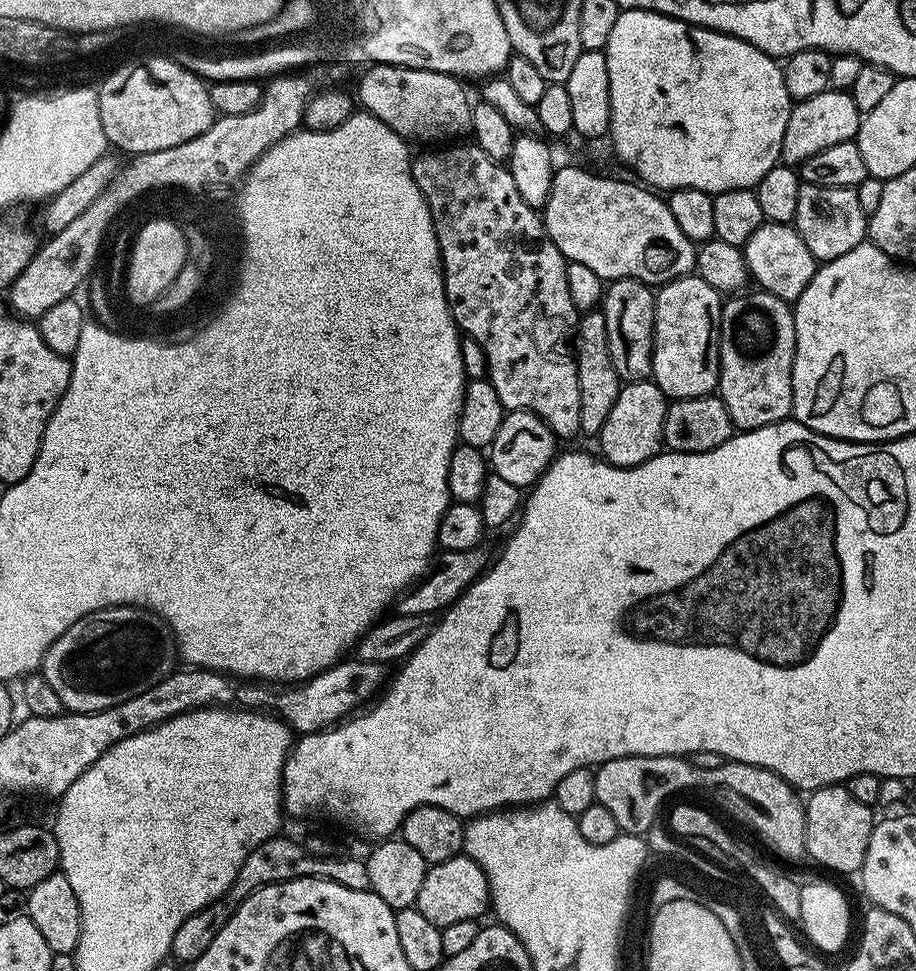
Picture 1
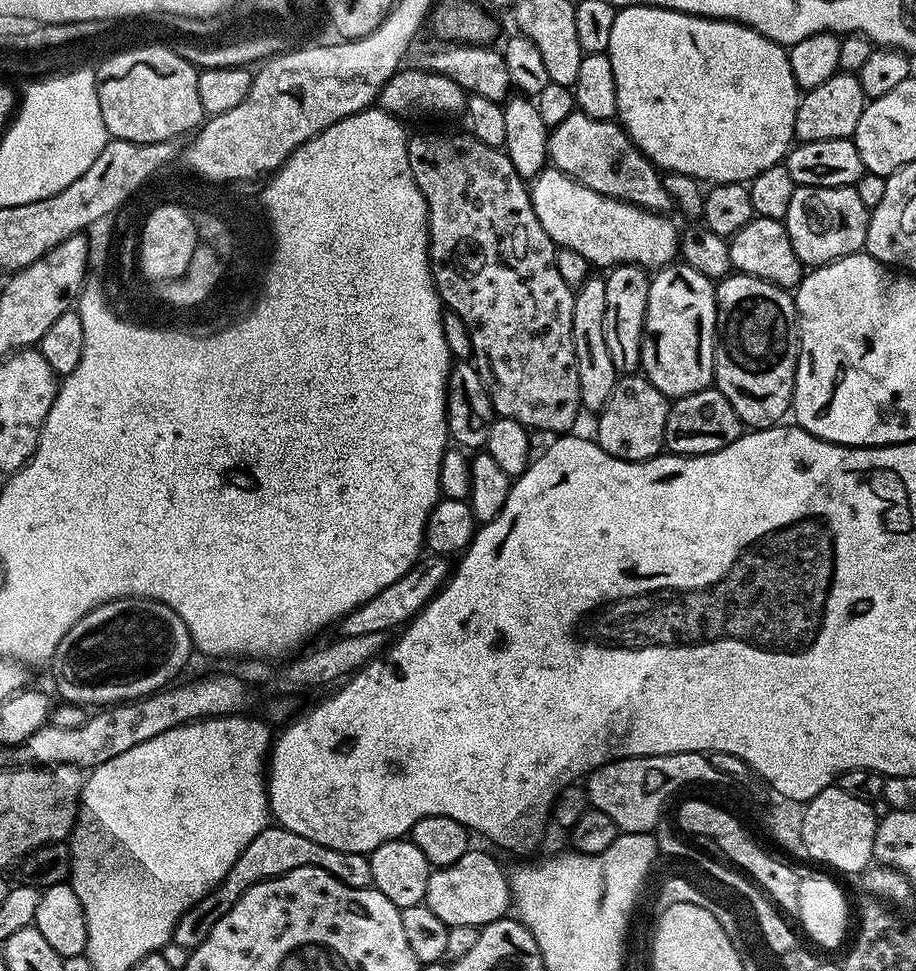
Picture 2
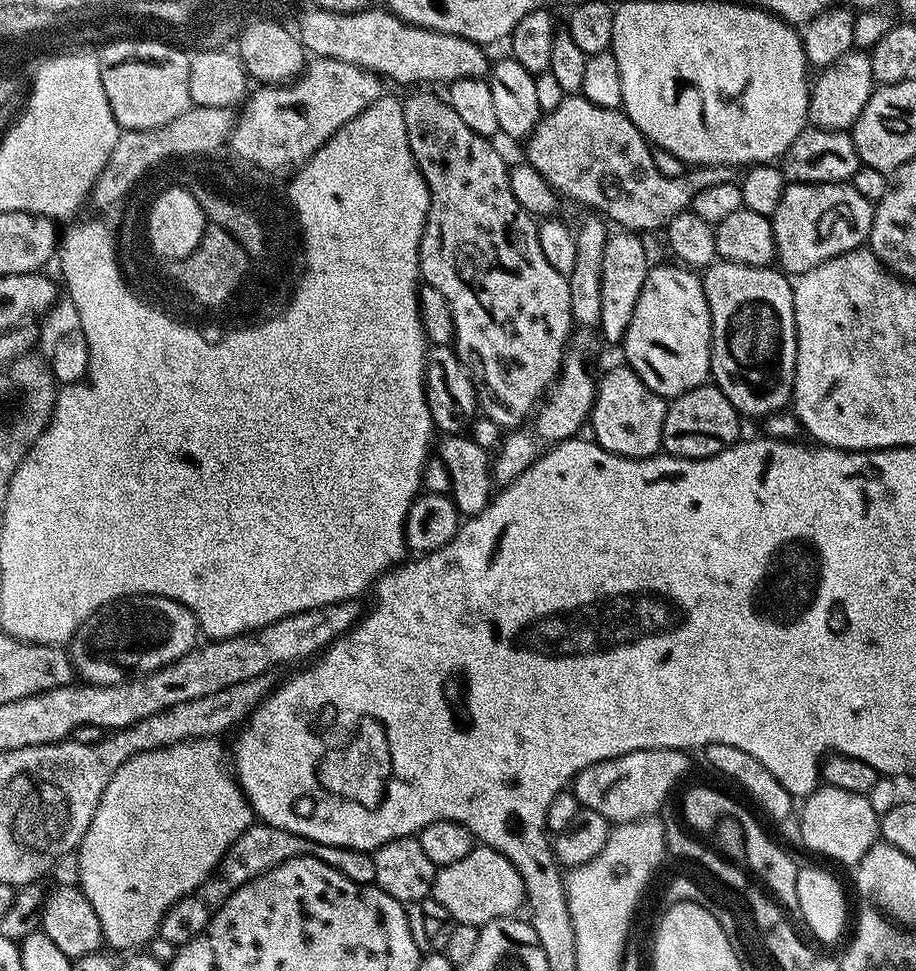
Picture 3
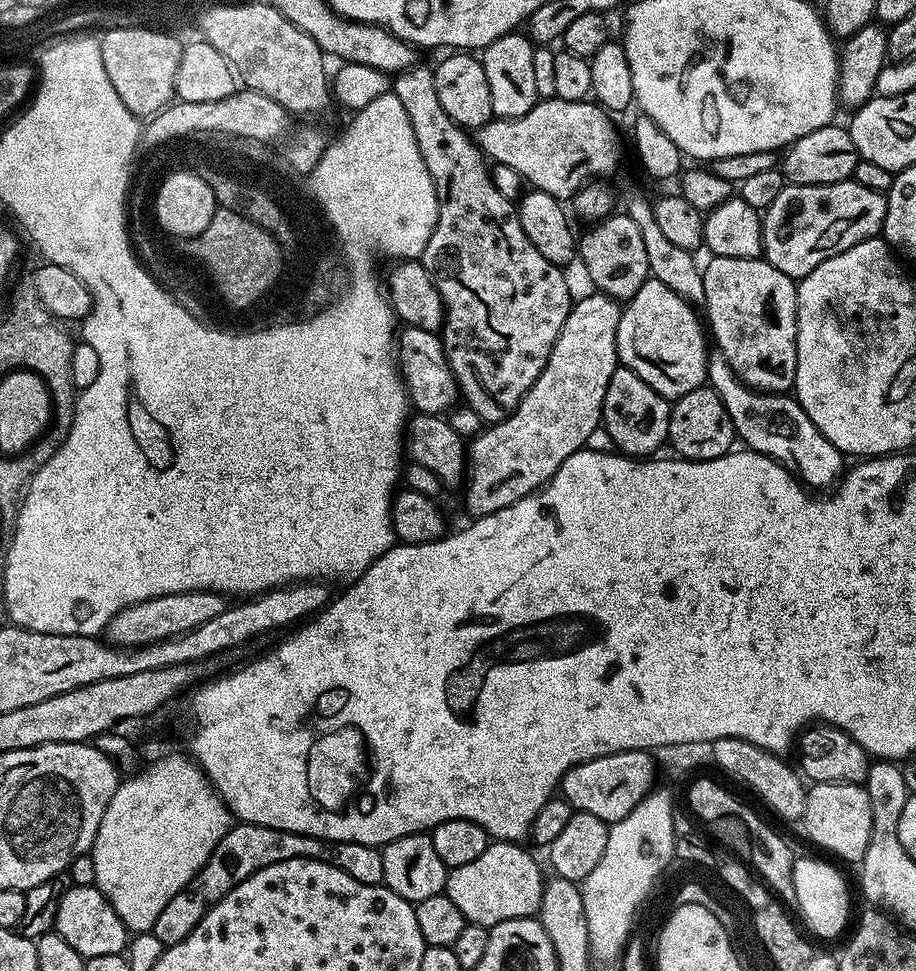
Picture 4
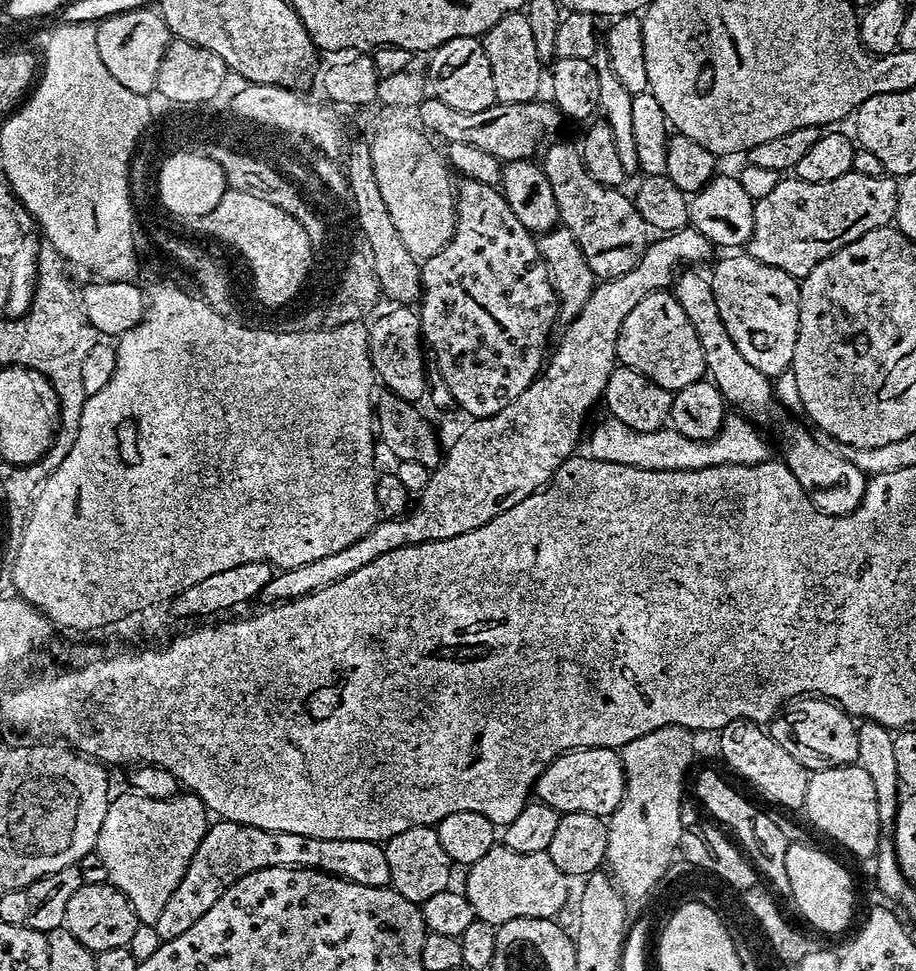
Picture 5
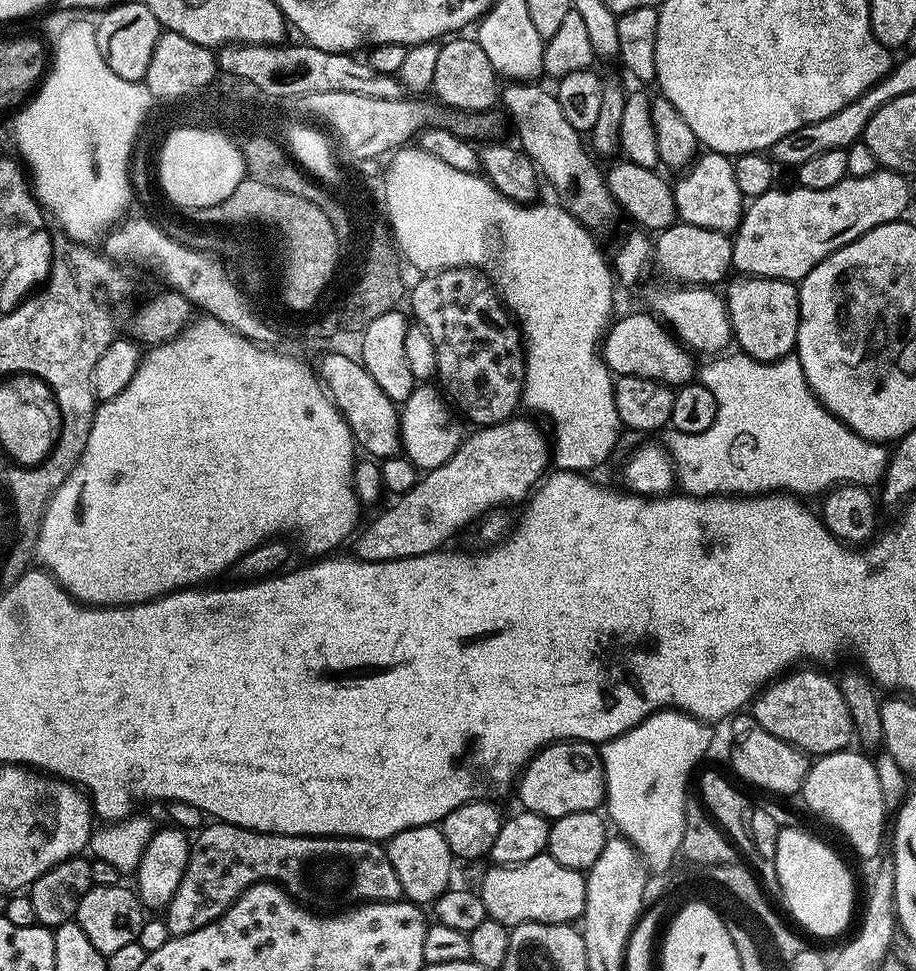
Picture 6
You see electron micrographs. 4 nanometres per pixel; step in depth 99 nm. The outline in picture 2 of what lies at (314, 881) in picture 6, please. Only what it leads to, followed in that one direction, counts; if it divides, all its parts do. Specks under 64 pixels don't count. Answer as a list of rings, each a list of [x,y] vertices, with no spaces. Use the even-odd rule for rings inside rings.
[[[269,826],[238,854],[234,866],[222,878],[218,887],[213,888],[194,905],[193,908],[187,908],[178,918],[174,926],[174,934],[171,943],[182,946],[189,950],[197,948],[202,942],[206,942],[206,934],[214,930],[214,922],[222,918],[254,886],[263,880],[278,878],[290,870],[298,870],[302,866],[314,866],[330,873],[334,878],[346,882],[346,886],[351,888],[371,888],[372,875],[370,874],[370,862],[368,856],[362,852],[343,852],[334,850],[330,846],[322,846],[318,842],[310,842],[310,838],[302,838],[302,834],[294,834],[294,830],[286,830],[279,826]]]

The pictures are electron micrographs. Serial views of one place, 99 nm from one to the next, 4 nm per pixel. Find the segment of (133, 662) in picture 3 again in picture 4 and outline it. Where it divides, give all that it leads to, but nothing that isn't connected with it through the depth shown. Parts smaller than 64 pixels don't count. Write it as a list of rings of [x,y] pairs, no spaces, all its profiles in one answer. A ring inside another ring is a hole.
[[[179,592],[169,596],[159,596],[153,600],[143,600],[123,608],[114,618],[108,620],[103,635],[107,643],[122,648],[133,648],[139,644],[153,644],[171,636],[194,630],[210,618],[218,618],[226,607],[226,600],[219,592]]]

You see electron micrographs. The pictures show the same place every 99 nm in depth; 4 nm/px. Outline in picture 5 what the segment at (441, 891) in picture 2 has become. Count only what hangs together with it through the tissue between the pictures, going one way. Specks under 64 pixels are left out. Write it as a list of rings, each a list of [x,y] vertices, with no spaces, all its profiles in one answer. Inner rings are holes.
[[[497,846],[488,851],[478,862],[467,865],[468,877],[462,891],[470,906],[474,906],[477,920],[502,925],[514,918],[559,917],[568,900],[569,877],[548,857],[547,852],[518,854],[514,850]]]

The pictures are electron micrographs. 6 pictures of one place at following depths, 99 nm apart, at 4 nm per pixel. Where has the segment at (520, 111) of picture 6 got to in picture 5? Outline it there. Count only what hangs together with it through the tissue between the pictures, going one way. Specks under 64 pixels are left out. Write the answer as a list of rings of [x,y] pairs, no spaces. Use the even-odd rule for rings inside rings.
[[[575,143],[573,145],[550,144],[543,149],[545,152],[542,167],[554,190],[554,199],[558,201],[560,224],[567,228],[568,233],[574,238],[574,242],[582,250],[582,254],[586,258],[586,266],[590,266],[593,277],[597,281],[613,280],[616,276],[634,270],[634,266],[638,266],[638,262],[642,258],[644,249],[650,243],[650,236],[647,236],[650,232],[649,226],[642,218],[642,214],[638,214],[635,199],[631,195],[623,196],[620,188],[607,188],[600,182],[594,182],[594,178],[590,178],[590,174],[586,170],[584,159],[580,157],[580,149]]]

